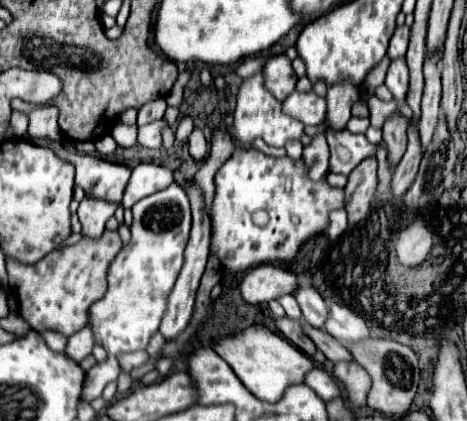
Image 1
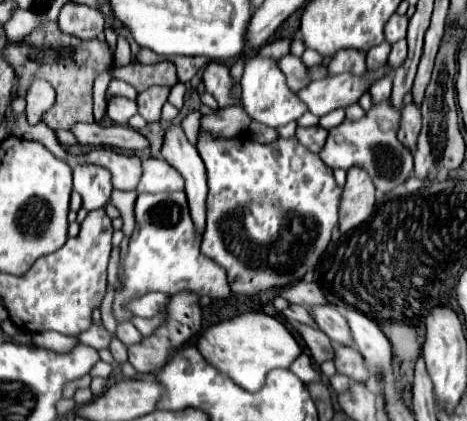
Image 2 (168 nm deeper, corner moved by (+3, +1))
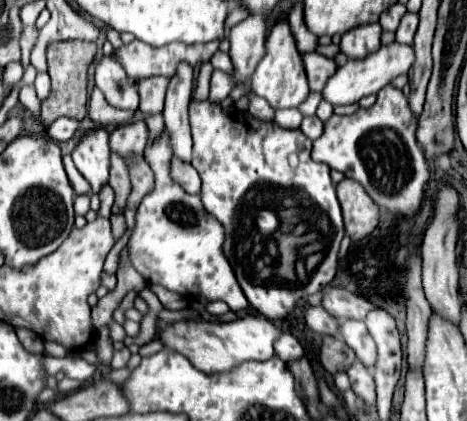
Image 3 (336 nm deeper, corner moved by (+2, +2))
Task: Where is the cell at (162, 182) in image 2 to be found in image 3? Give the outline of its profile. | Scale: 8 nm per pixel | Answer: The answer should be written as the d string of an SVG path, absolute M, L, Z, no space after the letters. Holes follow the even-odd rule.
M177 158L171 160L171 178L189 194L199 194L199 190L201 190L201 178L199 178L197 170L191 164L185 164Z

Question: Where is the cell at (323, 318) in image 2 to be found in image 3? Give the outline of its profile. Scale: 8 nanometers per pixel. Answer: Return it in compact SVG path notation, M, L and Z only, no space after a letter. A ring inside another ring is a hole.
M349 318L341 320L339 334L341 334L341 340L345 340L349 344L349 348L355 350L357 358L371 370L375 356L377 356L377 350L373 346L373 338L365 330L365 324L359 320L349 320Z

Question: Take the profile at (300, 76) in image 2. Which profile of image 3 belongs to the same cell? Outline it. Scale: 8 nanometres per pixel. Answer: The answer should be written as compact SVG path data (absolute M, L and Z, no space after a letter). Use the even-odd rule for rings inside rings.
M307 52L301 56L303 56L307 80L309 80L309 90L321 92L321 86L325 86L325 78L329 78L329 74L333 74L333 70L337 70L335 62L327 56L321 56L315 52Z

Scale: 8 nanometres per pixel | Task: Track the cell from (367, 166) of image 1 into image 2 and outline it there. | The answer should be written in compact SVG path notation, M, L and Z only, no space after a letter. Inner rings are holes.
M360 167L348 169L348 179L340 197L340 231L358 227L374 211L374 185Z

